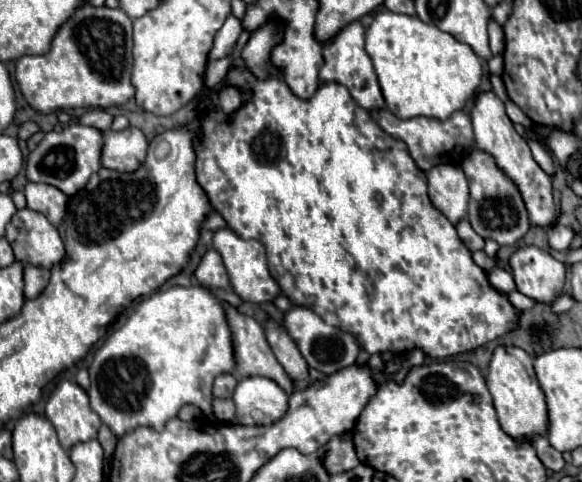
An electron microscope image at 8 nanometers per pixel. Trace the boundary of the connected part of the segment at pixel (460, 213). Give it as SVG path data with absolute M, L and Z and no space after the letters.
M437 165L427 171L429 199L453 225L467 217L469 187L467 177L459 165Z

